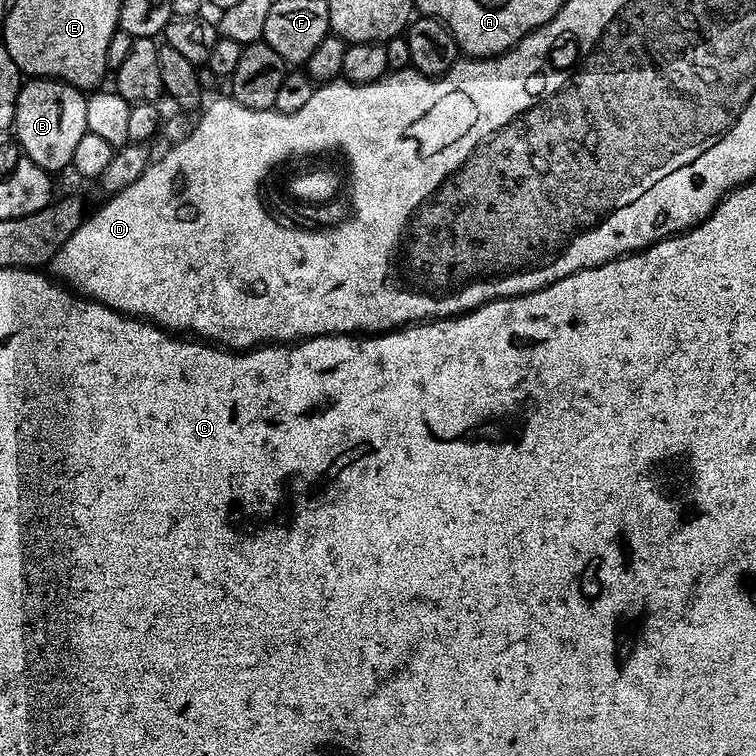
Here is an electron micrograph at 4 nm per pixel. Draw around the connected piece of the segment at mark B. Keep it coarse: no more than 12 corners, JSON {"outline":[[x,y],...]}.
{"outline":[[32,78],[16,99],[14,139],[55,174],[72,163],[88,96]]}

